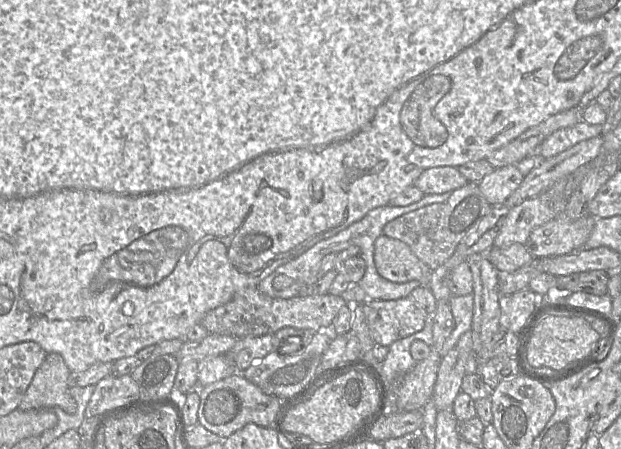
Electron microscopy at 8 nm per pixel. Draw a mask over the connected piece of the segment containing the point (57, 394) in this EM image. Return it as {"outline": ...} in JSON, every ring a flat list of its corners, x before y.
{"outline":[[47,353,17,409,25,411,59,407,67,414,74,414,77,404,69,394,70,374,71,371,60,354]]}

